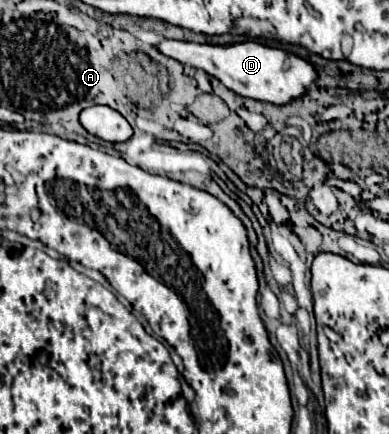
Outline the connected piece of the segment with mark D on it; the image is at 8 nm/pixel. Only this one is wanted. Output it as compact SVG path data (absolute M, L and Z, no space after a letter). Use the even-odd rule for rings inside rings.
M162 40L158 44L158 50L170 58L180 60L182 64L194 66L204 70L206 74L218 78L228 90L236 92L238 96L270 102L276 106L284 106L296 98L302 98L308 88L318 80L318 72L312 62L292 54L292 68L282 70L282 62L286 58L286 52L280 48L270 48L266 44L244 40L244 42L232 42L232 44L194 44L194 42L178 42L178 40Z

